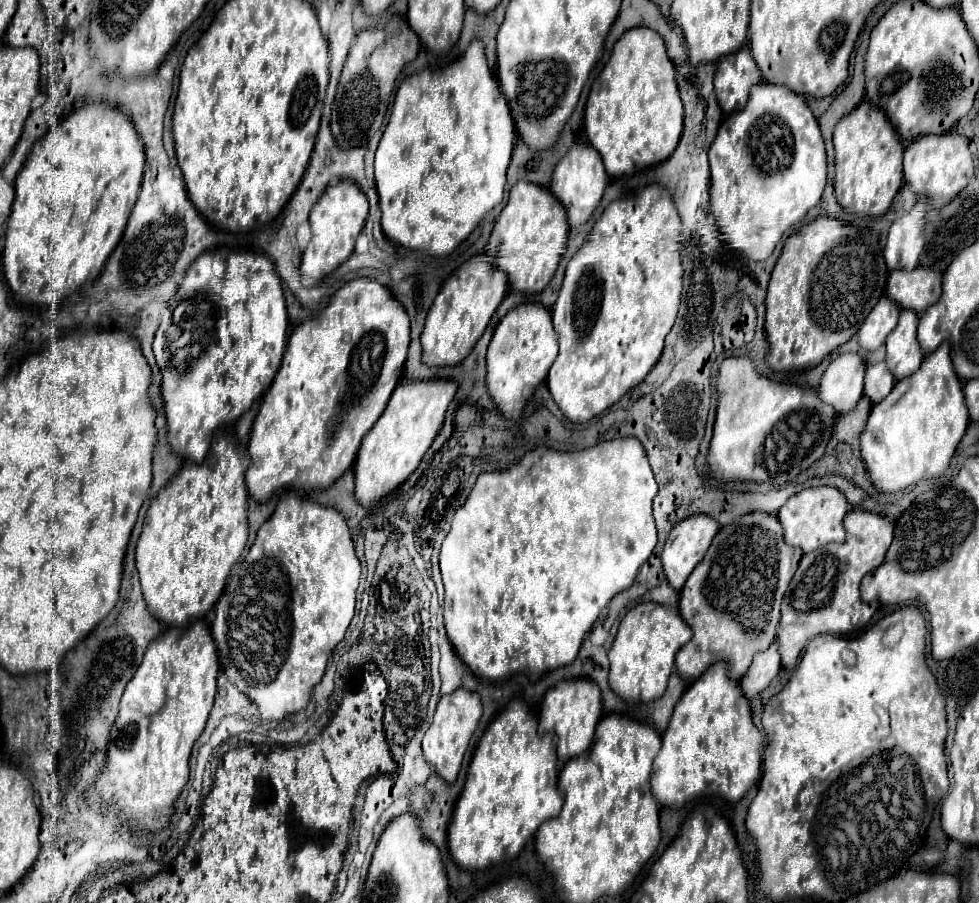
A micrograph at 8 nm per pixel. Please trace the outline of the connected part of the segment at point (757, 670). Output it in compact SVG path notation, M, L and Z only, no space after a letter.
M773 642L767 650L759 652L753 658L753 664L749 666L747 674L741 678L739 684L741 684L745 698L751 700L759 692L763 692L771 684L771 680L779 674L779 670L781 670L779 648L777 648L777 642Z

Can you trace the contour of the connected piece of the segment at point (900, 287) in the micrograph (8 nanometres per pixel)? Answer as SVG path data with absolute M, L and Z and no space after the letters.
M931 268L915 270L893 270L887 280L885 294L901 308L925 312L941 296L941 272Z

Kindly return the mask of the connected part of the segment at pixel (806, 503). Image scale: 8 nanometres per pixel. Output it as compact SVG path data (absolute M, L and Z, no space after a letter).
M831 486L821 488L805 488L799 494L791 496L783 508L779 510L777 518L783 526L783 536L789 546L797 546L803 552L813 552L829 542L843 542L845 530L843 530L843 516L851 510L845 496Z

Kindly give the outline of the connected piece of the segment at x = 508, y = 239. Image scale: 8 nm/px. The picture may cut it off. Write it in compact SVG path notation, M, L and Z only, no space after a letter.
M519 180L511 188L507 206L495 220L485 254L495 258L495 266L509 278L509 286L521 294L541 292L553 278L567 246L569 222L565 208L545 186Z

